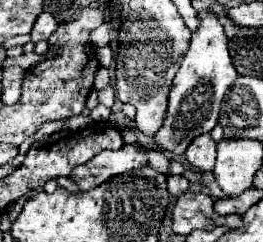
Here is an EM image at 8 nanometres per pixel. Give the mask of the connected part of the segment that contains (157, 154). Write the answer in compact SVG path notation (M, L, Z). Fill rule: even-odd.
M160 149L146 151L146 155L150 157L150 167L154 167L158 173L170 175L170 159L168 159Z

